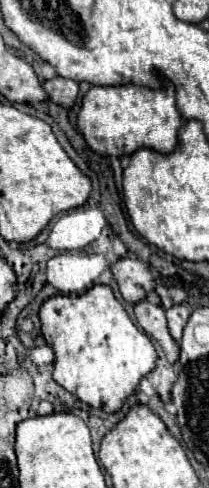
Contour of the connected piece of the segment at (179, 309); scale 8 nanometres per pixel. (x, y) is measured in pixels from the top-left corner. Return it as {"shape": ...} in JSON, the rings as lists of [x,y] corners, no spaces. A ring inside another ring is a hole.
{"shape":[[[174,305],[170,309],[166,309],[166,317],[168,317],[168,327],[170,327],[170,333],[176,341],[182,339],[182,329],[184,329],[184,323],[188,321],[192,309],[186,307],[186,305]]]}

